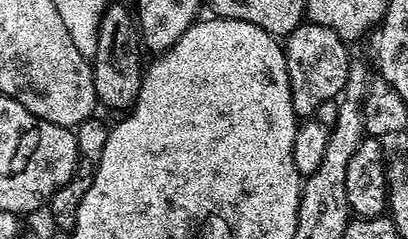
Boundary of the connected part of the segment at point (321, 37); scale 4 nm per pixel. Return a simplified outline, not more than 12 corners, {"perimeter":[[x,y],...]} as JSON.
{"perimeter":[[303,21],[283,39],[297,119],[339,99],[349,43]]}

